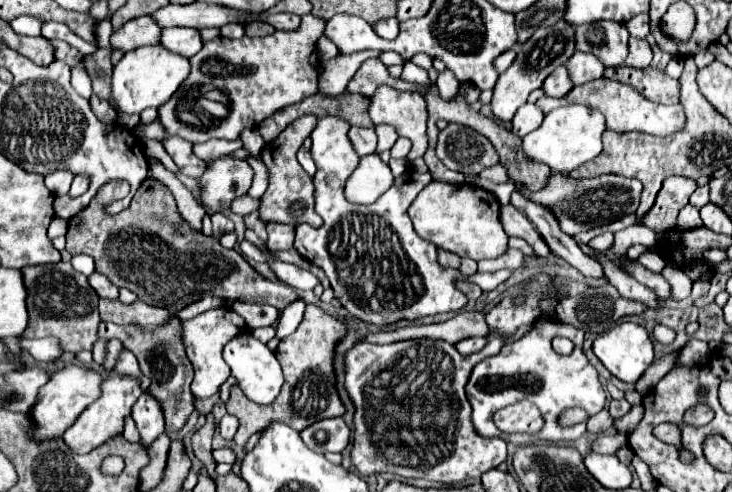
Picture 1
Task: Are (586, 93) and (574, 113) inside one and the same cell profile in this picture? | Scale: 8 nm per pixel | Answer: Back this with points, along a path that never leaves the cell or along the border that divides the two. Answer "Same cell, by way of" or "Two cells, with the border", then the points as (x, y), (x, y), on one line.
Two cells, with the border (546, 115), (561, 106), (582, 104), (583, 106), (594, 108), (602, 112), (602, 115), (605, 115), (607, 130)

